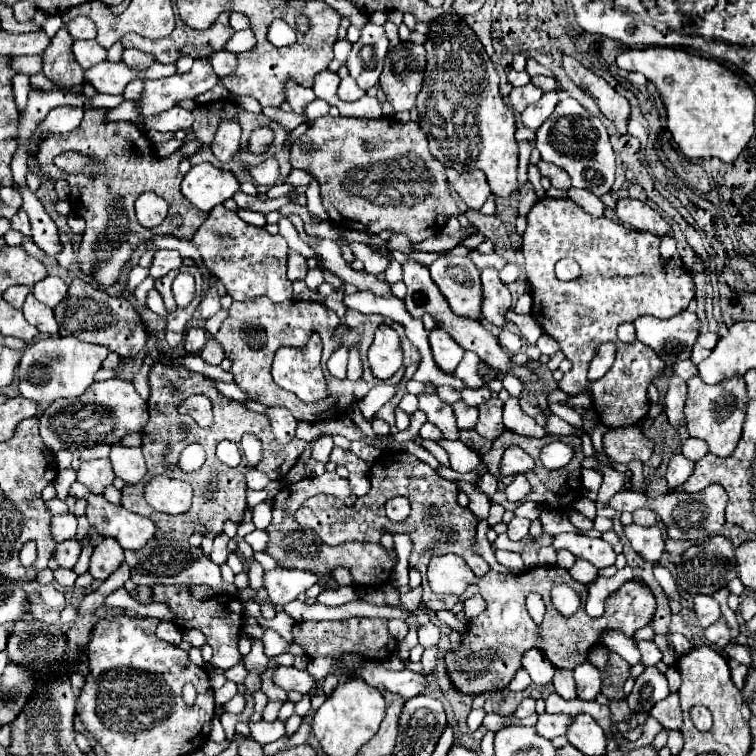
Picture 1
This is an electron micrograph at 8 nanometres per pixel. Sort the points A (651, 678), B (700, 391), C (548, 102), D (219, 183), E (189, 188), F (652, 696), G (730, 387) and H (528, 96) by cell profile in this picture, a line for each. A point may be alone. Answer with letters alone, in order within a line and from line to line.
A F
B G
C
D E
H

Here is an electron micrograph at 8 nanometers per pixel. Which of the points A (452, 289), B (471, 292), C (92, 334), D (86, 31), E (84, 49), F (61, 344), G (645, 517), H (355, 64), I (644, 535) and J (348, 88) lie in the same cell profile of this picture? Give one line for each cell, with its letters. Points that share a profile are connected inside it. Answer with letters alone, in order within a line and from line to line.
A B
C
D
E
F
G
H
I
J

